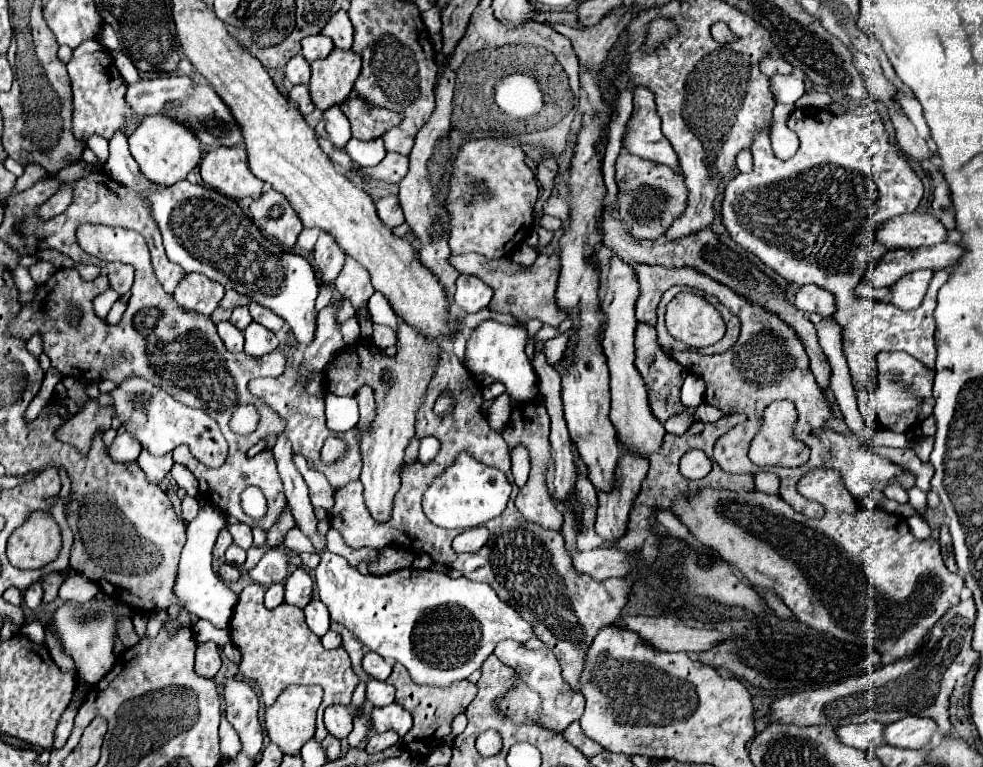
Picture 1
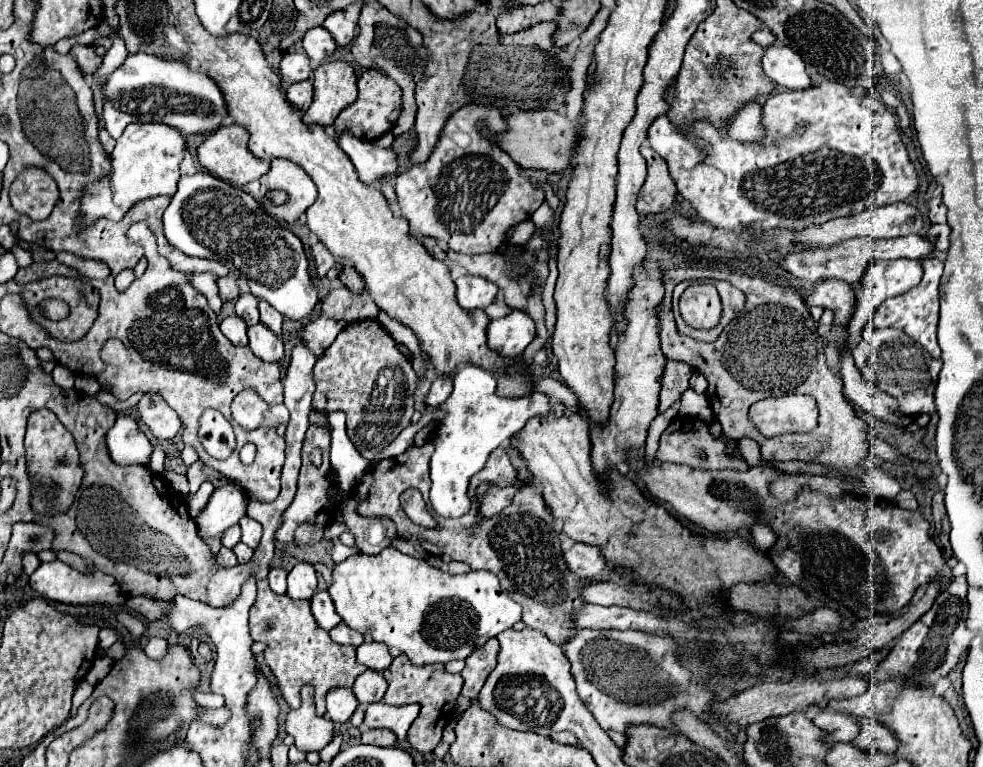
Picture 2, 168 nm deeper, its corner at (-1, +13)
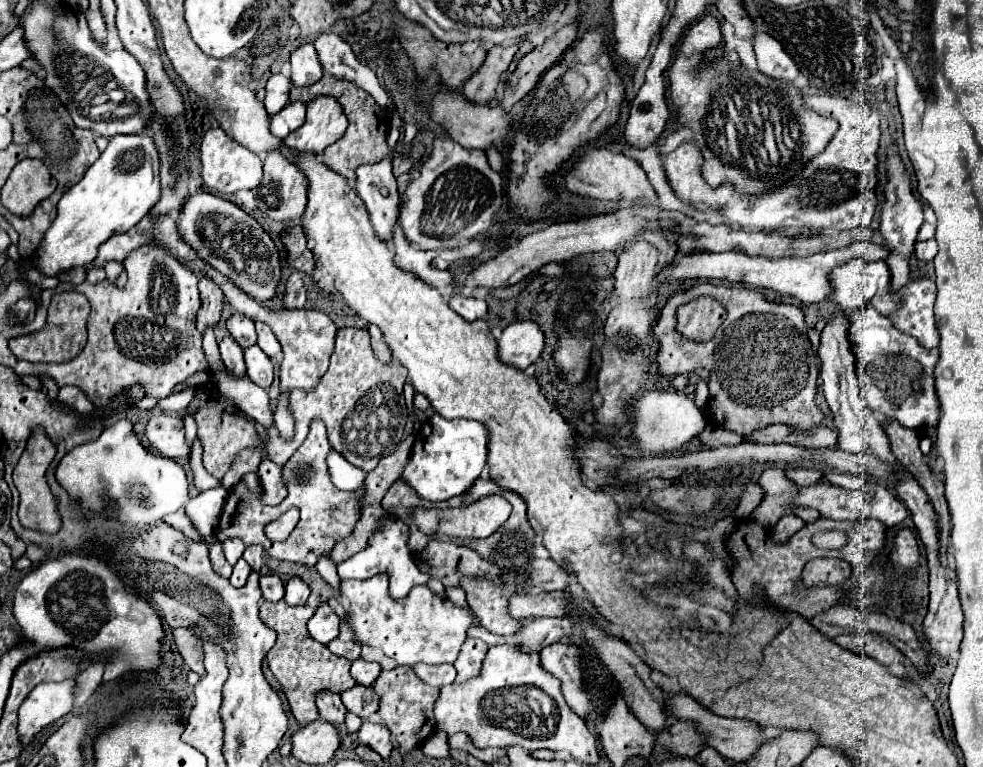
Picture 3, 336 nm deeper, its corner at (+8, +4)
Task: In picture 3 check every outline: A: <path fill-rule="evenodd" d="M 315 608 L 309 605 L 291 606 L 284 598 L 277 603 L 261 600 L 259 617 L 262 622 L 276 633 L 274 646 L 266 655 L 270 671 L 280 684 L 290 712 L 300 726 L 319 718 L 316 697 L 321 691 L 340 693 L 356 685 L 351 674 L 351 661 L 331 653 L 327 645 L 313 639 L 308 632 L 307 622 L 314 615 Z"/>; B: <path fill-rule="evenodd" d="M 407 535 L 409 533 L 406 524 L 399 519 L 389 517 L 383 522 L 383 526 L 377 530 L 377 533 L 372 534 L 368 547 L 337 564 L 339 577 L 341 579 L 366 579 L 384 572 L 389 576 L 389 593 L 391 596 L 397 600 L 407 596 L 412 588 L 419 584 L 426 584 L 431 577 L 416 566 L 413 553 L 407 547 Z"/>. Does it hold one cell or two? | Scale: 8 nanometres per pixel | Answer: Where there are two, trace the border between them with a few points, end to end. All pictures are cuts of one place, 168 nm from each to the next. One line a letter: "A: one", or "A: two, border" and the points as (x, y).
A: one
B: one

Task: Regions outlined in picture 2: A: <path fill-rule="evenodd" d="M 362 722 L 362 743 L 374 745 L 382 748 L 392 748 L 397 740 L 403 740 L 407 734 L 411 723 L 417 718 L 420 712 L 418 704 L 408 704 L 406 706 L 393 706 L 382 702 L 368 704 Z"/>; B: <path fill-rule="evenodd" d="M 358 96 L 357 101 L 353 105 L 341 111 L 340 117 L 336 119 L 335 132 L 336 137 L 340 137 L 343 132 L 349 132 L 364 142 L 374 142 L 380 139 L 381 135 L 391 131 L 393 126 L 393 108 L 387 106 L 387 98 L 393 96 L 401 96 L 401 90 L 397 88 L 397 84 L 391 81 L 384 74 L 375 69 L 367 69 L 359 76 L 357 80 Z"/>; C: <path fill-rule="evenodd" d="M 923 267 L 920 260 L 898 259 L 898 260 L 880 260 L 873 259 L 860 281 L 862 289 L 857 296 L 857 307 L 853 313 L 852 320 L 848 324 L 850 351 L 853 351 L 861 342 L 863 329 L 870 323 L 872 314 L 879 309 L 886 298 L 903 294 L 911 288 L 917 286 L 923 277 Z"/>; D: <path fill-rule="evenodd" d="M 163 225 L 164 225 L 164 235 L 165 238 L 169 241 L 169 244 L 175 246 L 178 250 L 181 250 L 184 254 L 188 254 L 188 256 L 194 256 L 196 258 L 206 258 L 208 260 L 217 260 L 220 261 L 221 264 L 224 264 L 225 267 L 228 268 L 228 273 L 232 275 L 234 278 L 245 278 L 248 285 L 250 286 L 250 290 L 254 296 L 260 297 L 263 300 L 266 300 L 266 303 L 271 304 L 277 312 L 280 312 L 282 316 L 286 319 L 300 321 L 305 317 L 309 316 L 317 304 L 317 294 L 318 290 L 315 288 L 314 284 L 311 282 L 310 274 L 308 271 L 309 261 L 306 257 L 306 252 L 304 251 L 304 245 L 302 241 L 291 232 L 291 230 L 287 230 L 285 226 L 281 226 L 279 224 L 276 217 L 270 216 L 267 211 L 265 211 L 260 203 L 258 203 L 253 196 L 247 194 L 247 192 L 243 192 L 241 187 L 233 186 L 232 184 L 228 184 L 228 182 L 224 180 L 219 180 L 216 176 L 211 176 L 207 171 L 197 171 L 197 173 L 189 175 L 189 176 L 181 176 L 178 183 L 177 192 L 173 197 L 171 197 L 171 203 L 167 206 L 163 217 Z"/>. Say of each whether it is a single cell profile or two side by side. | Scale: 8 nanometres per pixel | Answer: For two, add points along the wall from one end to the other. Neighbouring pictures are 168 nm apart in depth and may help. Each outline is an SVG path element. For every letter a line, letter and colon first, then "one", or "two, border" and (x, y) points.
A: two, border (362, 728), (389, 729), (397, 739)
B: one
C: one
D: one

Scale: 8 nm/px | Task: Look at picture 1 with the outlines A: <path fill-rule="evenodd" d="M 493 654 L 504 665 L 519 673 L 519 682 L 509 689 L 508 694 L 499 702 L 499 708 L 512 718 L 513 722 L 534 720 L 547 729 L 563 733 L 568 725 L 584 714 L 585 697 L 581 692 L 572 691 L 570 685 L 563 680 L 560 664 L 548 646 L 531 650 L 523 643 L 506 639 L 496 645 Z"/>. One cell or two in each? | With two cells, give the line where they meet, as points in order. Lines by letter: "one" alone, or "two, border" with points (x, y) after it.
A: one

